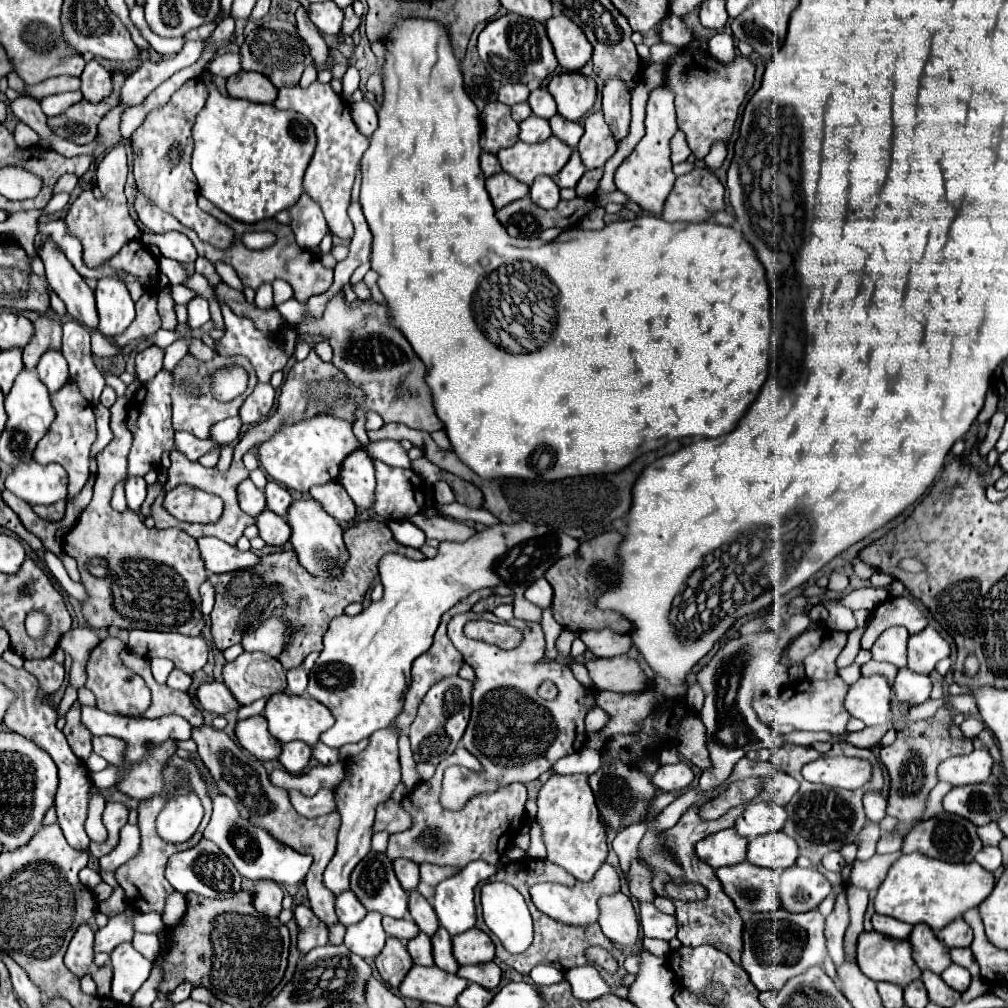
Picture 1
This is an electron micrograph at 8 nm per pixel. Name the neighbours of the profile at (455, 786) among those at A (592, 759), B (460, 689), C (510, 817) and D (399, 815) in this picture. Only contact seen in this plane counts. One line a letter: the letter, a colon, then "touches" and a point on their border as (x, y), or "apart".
A: touches (558, 759)
B: touches (470, 711)
C: touches (472, 770)
D: apart

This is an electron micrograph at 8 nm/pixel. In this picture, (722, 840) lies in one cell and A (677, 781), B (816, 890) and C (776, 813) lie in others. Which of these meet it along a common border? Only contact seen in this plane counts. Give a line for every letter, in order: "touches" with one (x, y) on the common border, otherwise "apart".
A: apart
B: apart
C: touches (739, 834)

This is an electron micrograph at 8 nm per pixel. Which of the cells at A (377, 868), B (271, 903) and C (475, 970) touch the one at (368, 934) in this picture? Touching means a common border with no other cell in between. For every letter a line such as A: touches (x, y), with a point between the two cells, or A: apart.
A: touches (377, 911)
B: apart
C: apart

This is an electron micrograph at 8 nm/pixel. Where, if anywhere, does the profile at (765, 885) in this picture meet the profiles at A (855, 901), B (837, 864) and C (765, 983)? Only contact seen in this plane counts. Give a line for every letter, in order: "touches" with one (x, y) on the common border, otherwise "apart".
A: apart
B: apart
C: touches (763, 912)

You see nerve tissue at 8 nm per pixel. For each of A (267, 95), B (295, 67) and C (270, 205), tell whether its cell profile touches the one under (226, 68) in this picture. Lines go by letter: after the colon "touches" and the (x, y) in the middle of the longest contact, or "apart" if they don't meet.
A: touches (233, 74)
B: touches (239, 59)
C: touches (209, 72)

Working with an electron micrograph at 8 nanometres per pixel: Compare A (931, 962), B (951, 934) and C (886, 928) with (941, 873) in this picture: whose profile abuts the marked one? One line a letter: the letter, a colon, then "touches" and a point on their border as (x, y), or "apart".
A: touches (927, 925)
B: touches (948, 923)
C: touches (895, 918)

